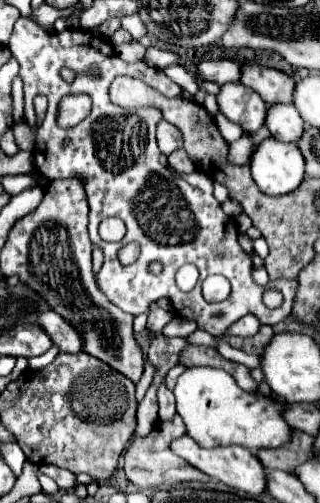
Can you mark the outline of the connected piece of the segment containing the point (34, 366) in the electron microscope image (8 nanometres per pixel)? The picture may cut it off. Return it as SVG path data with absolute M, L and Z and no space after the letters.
M53 345L46 353L40 356L29 358L28 368L32 371L38 371L44 368L46 365L50 364L58 354L58 347L56 347L56 345Z

